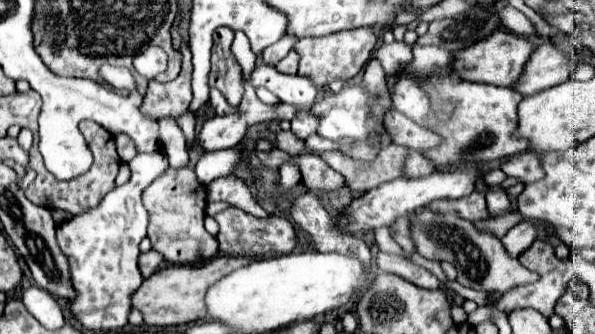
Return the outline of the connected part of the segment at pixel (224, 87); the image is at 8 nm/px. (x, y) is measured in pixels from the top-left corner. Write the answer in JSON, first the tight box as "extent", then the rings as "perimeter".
{"extent":[209,26,243,106],"perimeter":[[[223,26],[218,28],[215,33],[213,34],[213,58],[211,58],[209,86],[219,88],[231,106],[239,106],[239,102],[243,98],[243,84],[239,82],[241,66],[231,52],[234,32]]]}

